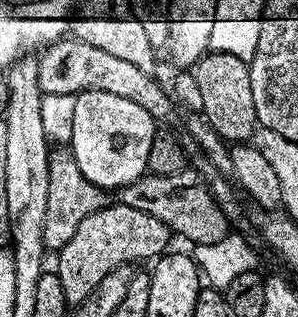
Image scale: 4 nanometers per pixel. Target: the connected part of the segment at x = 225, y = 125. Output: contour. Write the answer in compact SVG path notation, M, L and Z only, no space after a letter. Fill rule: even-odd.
M208 52L193 66L201 90L202 116L228 143L247 143L256 133L259 120L257 107L253 107L253 87L249 83L251 66L231 54Z

